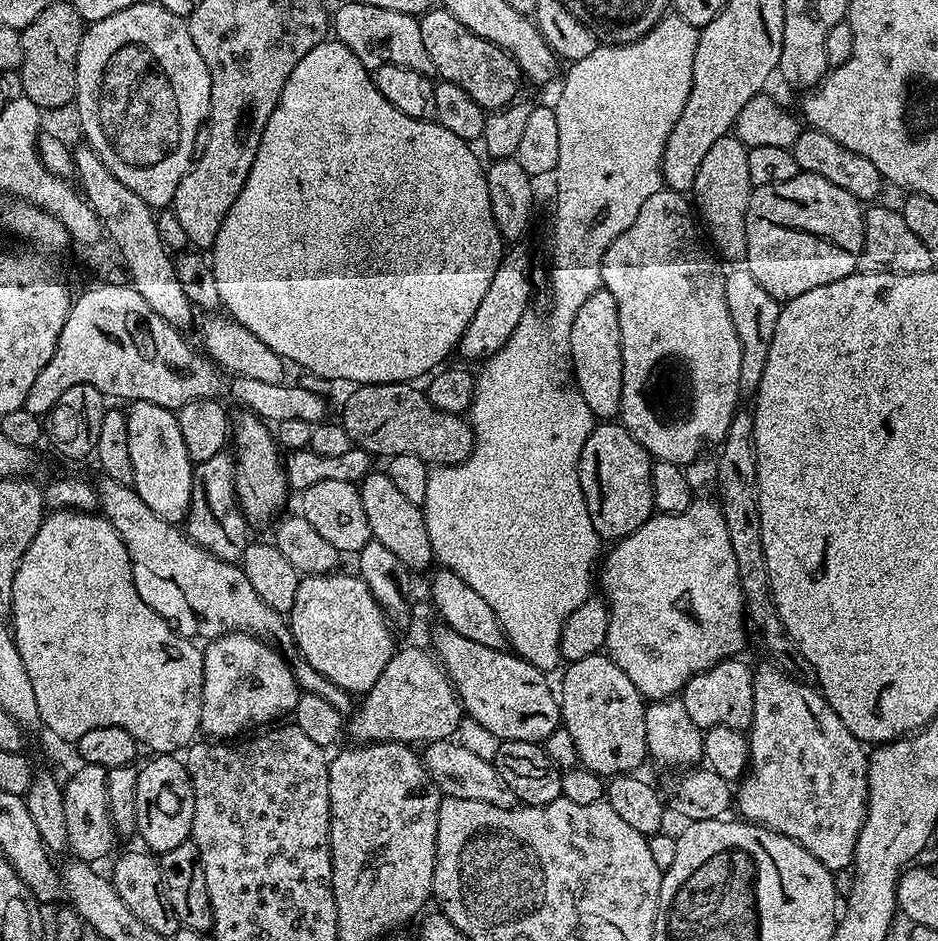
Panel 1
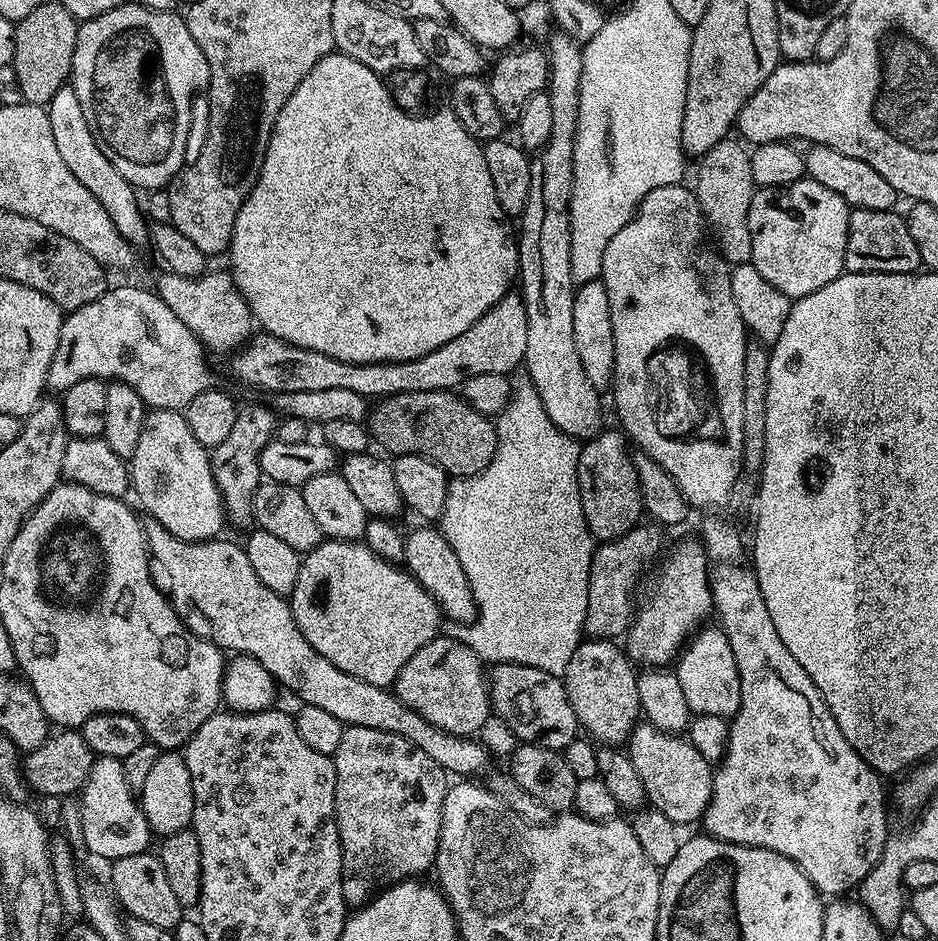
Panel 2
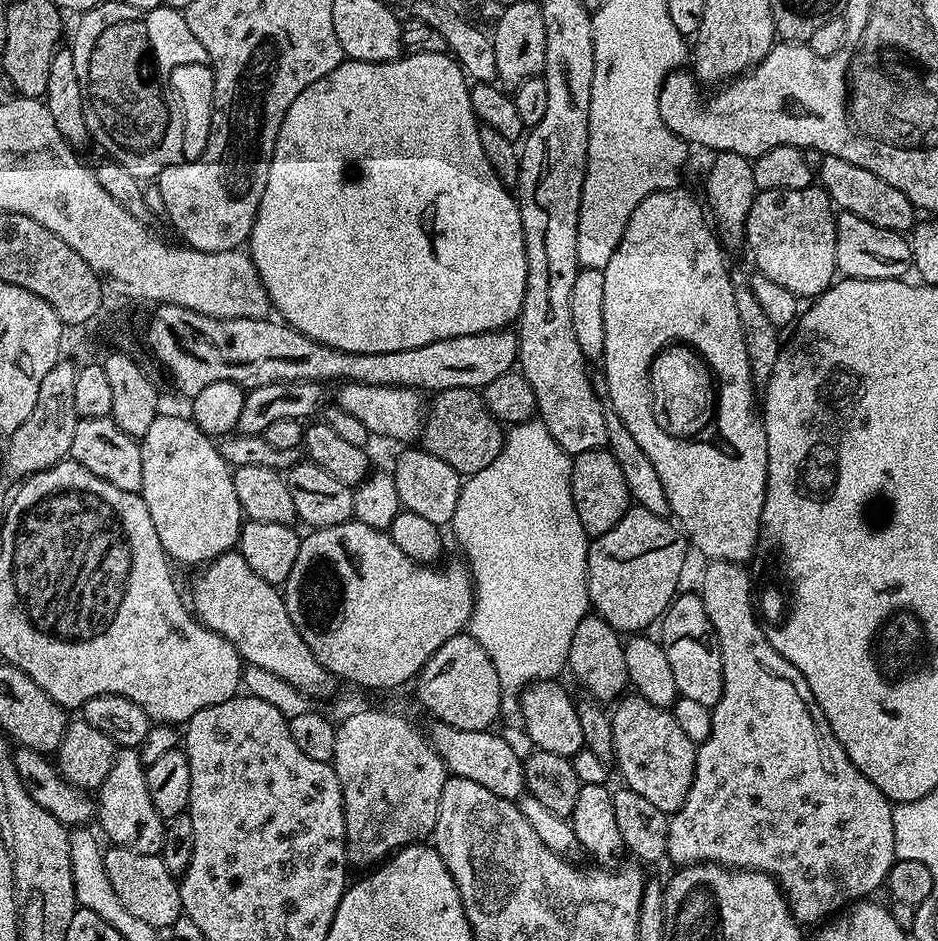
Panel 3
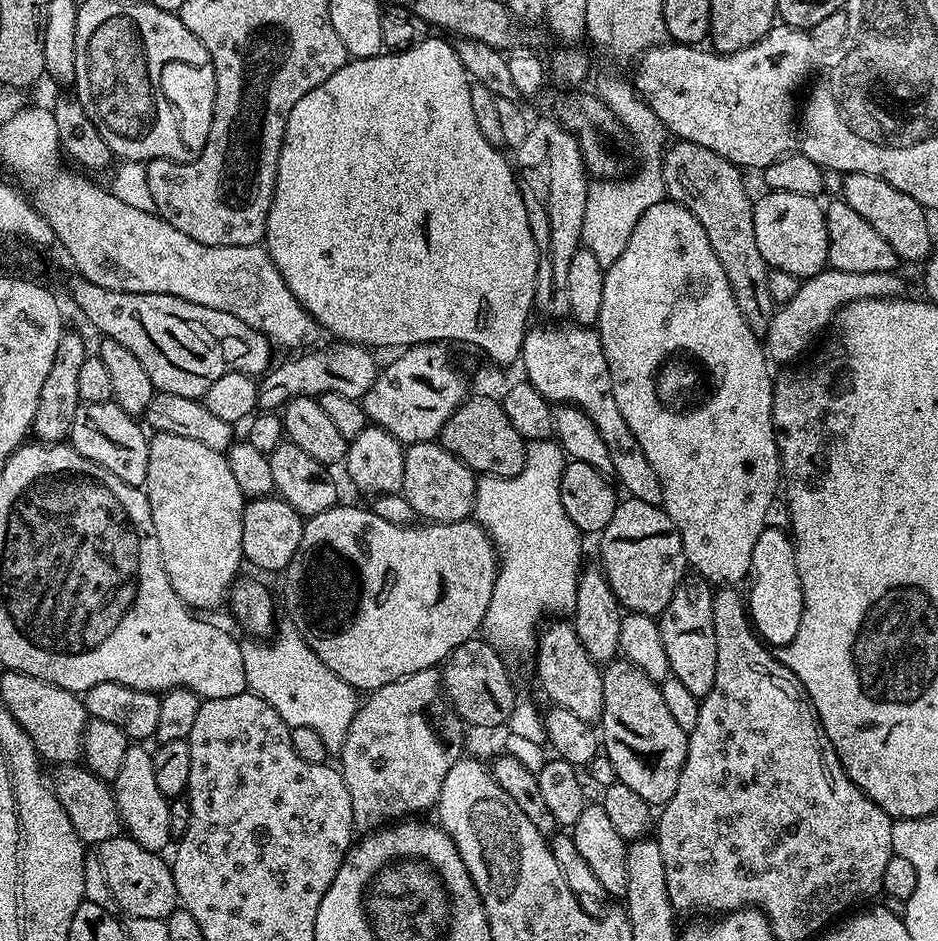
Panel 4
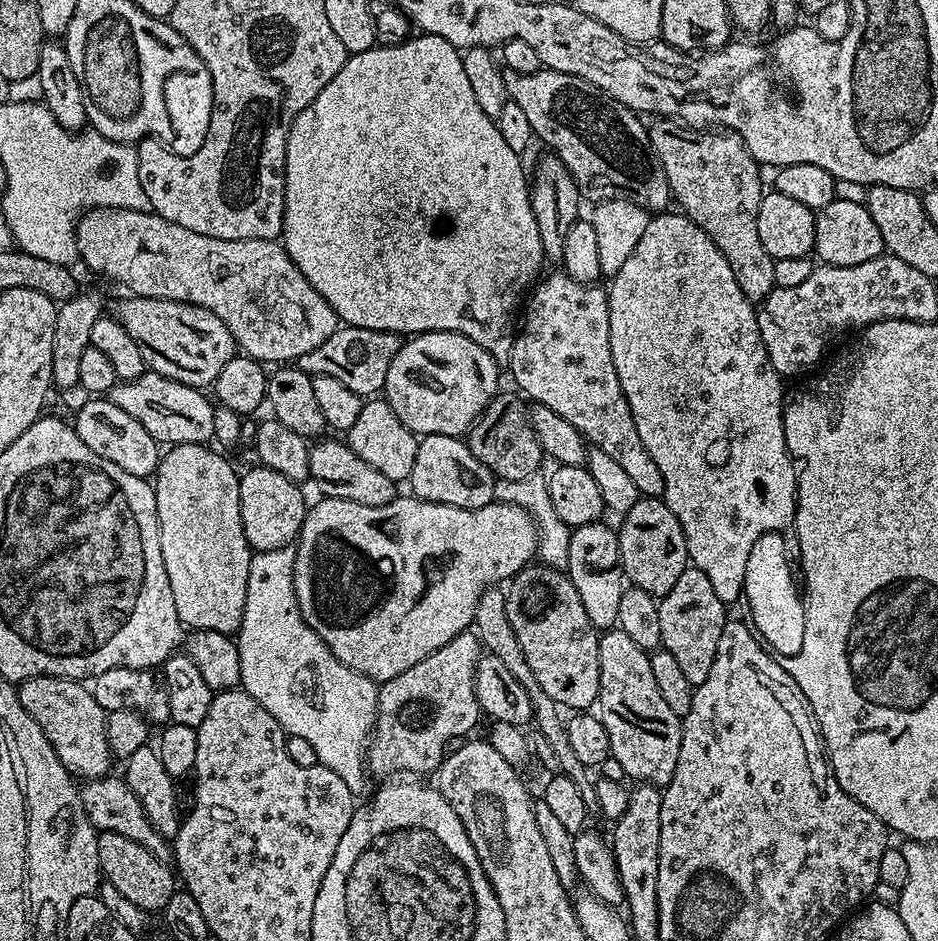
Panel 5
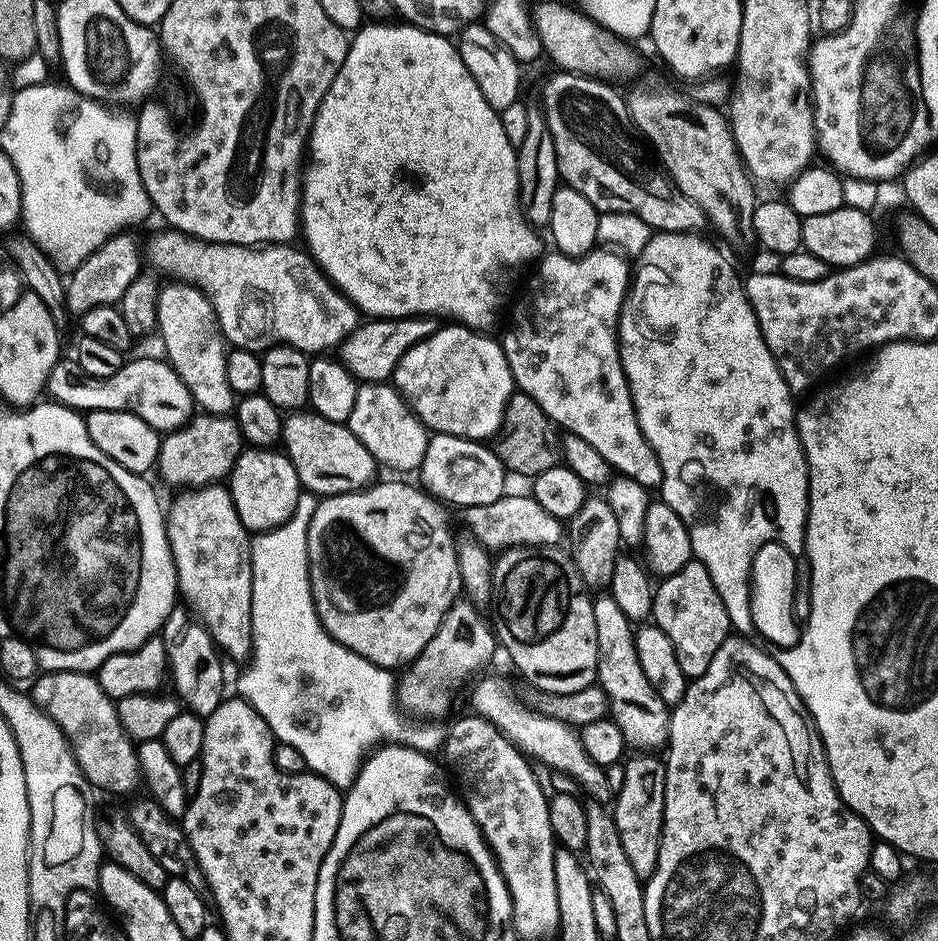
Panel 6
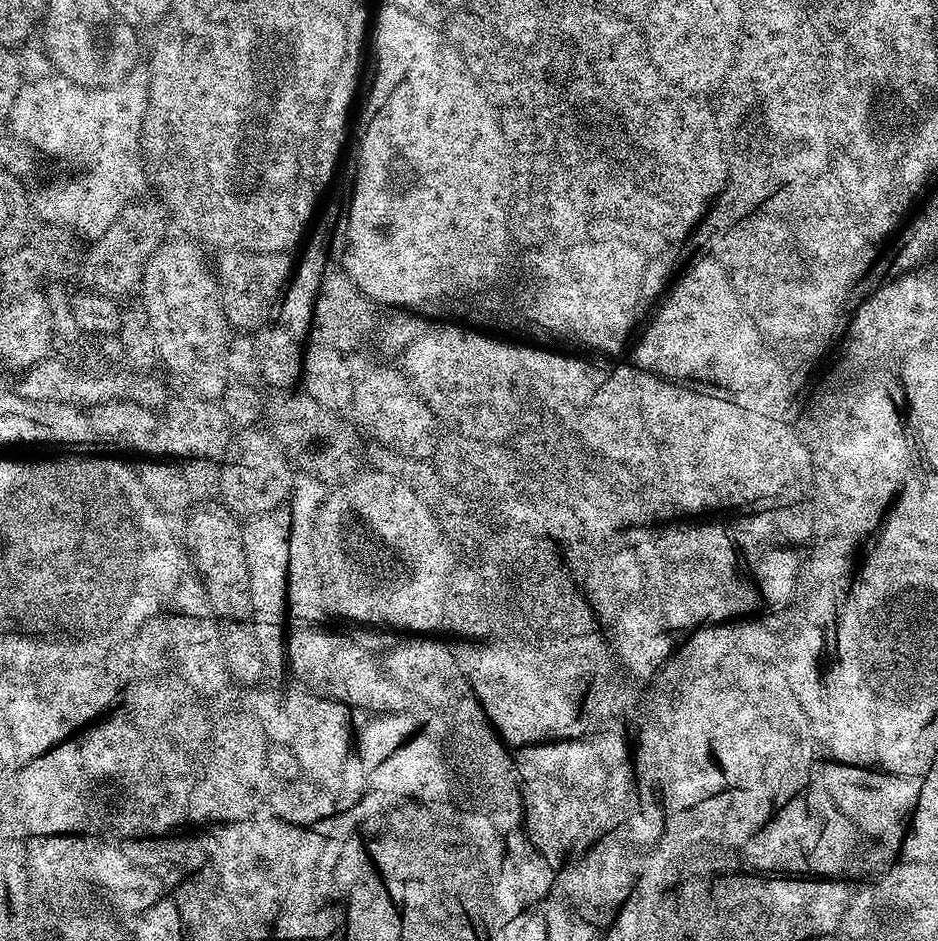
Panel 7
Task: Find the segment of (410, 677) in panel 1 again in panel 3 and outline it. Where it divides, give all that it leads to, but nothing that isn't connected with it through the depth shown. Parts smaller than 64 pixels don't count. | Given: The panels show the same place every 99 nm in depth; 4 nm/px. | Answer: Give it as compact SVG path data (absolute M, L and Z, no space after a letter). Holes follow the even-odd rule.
M470 634L442 642L415 681L416 696L429 717L458 726L458 730L489 731L500 720L500 683L490 654Z

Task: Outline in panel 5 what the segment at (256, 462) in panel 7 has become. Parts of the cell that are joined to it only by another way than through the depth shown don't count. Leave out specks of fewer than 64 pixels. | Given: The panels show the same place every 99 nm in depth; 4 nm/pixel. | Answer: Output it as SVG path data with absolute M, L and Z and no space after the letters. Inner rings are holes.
M255 467L240 476L238 490L242 530L246 534L246 542L253 553L289 547L299 537L306 511L304 496L300 493L301 485L286 478L286 474L278 474L278 470Z

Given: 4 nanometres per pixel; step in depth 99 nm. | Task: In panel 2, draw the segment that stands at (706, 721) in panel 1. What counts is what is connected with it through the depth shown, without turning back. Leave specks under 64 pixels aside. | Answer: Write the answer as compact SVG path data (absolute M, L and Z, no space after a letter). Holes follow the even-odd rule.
M720 626L708 627L701 627L681 648L674 661L674 671L686 697L686 706L690 706L693 714L731 718L742 702L738 662L734 662L734 650L730 650L730 642L723 629Z

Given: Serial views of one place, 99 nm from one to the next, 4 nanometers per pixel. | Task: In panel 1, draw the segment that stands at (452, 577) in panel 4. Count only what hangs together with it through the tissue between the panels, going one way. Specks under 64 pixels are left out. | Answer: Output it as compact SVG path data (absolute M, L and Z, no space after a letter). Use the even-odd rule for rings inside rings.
M344 570L301 579L298 598L294 598L290 613L290 631L294 648L300 651L303 660L349 694L368 692L378 682L378 674L386 670L386 662L390 662L394 651L393 629L384 611L370 594L366 582L356 574L347 576Z

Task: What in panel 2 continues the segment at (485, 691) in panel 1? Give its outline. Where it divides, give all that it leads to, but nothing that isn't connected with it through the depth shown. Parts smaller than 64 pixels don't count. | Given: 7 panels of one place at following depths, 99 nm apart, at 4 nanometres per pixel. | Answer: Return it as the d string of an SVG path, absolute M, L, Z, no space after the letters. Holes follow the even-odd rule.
M498 664L491 669L488 681L488 698L495 719L501 720L516 735L517 741L525 744L537 744L543 748L563 750L568 748L572 740L577 739L578 725L574 706L570 706L570 698L564 689L564 681L554 674L546 674L546 670L534 670L534 666L521 664Z

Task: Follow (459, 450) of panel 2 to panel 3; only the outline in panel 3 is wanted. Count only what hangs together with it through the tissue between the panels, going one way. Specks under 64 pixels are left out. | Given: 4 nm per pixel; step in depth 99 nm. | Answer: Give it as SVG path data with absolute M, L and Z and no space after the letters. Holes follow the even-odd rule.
M451 388L435 393L431 400L422 421L423 448L434 454L434 458L442 458L446 466L454 466L461 477L486 470L486 466L498 458L506 432L494 414L490 414L483 395L475 388Z

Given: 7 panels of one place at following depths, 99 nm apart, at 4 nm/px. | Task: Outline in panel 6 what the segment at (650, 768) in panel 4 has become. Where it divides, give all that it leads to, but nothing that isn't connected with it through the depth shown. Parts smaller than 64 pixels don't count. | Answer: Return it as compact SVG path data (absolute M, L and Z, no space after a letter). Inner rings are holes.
M610 594L593 599L594 626L598 626L598 686L608 699L610 719L622 730L625 745L632 750L660 750L668 742L669 705L656 696L642 662L638 662L636 634L633 621L622 614L618 602Z

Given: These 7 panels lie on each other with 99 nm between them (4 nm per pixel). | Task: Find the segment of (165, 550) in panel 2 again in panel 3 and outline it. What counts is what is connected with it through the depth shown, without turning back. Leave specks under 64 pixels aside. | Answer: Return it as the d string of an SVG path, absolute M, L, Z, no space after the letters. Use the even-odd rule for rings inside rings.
M240 551L224 552L197 572L200 573L192 580L191 611L211 632L229 640L238 650L241 661L278 674L278 678L290 682L303 696L315 698L335 694L336 677L314 658L310 646L302 642L302 634L294 630L294 622L290 622L290 614L286 614L281 589L258 578ZM435 718L427 722L426 735L451 775L478 782L478 786L490 790L490 794L498 794L503 800L516 802L525 795L524 762L521 753L512 749L506 737L499 736L496 730L458 730L458 726L450 726Z

